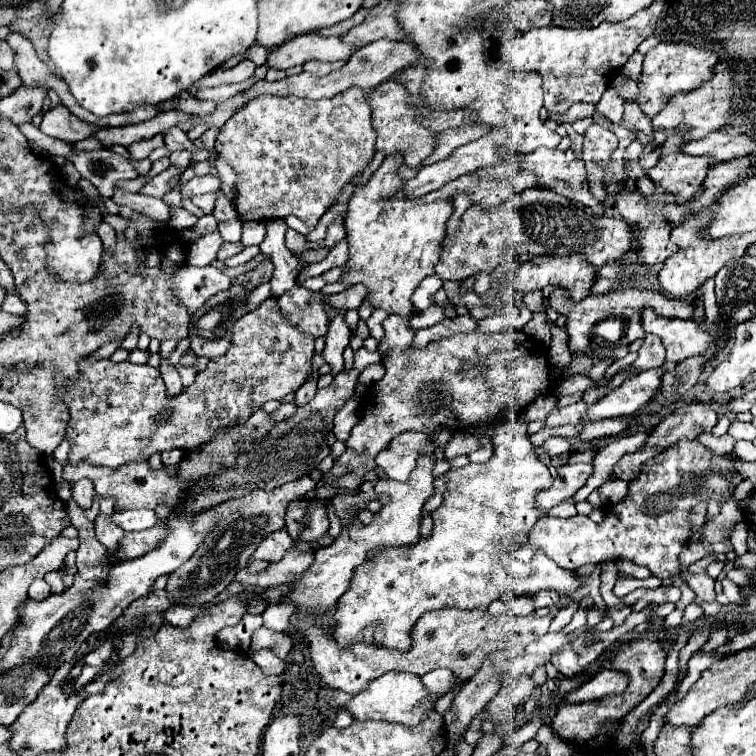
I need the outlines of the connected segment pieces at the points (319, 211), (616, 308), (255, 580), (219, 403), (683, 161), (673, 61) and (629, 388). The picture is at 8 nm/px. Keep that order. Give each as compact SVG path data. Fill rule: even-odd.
M349 88L329 100L255 98L219 130L215 150L237 174L235 202L241 220L269 220L295 214L305 226L315 228L341 188L375 154L367 92Z
M625 288L625 290L615 290L615 292L607 292L607 294L589 294L587 298L583 298L581 302L569 302L569 294L565 294L565 290L553 290L549 294L549 306L567 318L567 324L565 324L565 330L569 334L569 350L571 346L577 346L577 348L583 348L583 354L589 354L591 358L599 358L599 352L603 352L603 356L609 354L609 346L611 348L617 348L617 346L627 346L631 344L633 340L637 338L643 338L645 336L645 330L641 326L641 306L651 306L659 316L665 316L665 318L691 318L693 314L693 306L689 306L687 302L683 300L675 300L675 298L667 298L665 294L659 294L659 292L651 292L651 290L633 290L633 288ZM607 318L621 318L625 322L625 336L615 342L615 344L609 344L607 340L599 338L595 332L593 332L593 326L601 320L607 320Z
M291 548L279 562L269 564L269 568L265 572L249 574L247 568L243 568L236 572L235 580L245 586L263 586L263 588L287 584L287 582L295 580L297 576L301 576L303 570L307 570L311 566L311 562L313 562L313 554L297 552Z
M269 298L261 302L261 306L243 318L237 320L233 330L233 346L229 354L223 358L215 358L207 364L203 372L197 374L197 380L193 386L185 388L179 396L167 398L165 384L161 378L161 372L149 364L131 364L129 360L113 364L109 358L95 360L95 358L83 358L79 362L79 376L77 380L69 380L63 392L63 402L69 408L69 426L67 426L67 438L71 440L71 452L69 452L69 464L87 462L91 466L109 466L117 468L125 462L133 462L141 456L151 456L153 452L165 452L165 450L185 450L195 452L203 444L207 444L213 434L217 434L221 428L231 428L235 424L247 422L247 418L259 410L269 400L281 400L287 394L295 392L307 378L311 370L311 358L313 358L313 338L309 334L287 326L285 318L281 318L279 306L275 298ZM171 410L171 416L167 422L155 422L155 418Z
M679 152L663 156L655 168L645 170L645 176L665 188L677 204L685 204L703 190L709 166L711 158L707 156L687 156Z
M657 44L643 58L643 70L637 82L639 94L633 98L633 102L639 104L641 112L647 118L653 118L661 110L661 106L665 106L665 102L669 100L669 94L677 94L681 90L693 90L701 82L707 82L713 76L715 64L717 64L717 54L709 50L701 50L687 44Z
M647 370L645 374L637 374L625 380L621 386L599 398L595 404L587 408L581 416L583 420L603 420L603 418L617 418L621 414L635 414L649 402L653 390L657 390L657 382L661 382L661 374L665 370Z

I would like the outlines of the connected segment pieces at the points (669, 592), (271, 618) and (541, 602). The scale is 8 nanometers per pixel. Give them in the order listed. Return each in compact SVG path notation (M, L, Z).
M659 586L655 590L639 588L639 590L623 596L623 602L631 606L639 598L643 598L647 602L655 602L655 604L661 604L661 602L677 602L681 598L681 588L677 588L677 586Z
M271 604L261 616L263 616L263 626L269 630L277 630L277 632L289 632L291 628L291 616L295 614L295 606L293 604Z
M543 590L543 592L535 592L535 608L543 608L543 606L555 606L559 602L559 594L555 590Z

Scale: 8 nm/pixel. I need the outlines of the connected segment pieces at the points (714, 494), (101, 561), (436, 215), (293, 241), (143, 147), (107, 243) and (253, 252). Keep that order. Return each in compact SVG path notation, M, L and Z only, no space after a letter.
M681 440L677 446L659 452L643 464L641 474L631 480L627 496L603 510L601 524L579 514L567 520L545 516L533 526L529 542L519 546L513 556L521 562L529 562L533 552L541 550L565 570L625 558L639 566L647 566L659 578L675 576L679 574L677 556L689 540L691 508L701 500L731 500L729 480L735 472L733 460L709 454L697 440Z
M75 500L67 502L67 514L71 524L79 530L79 550L77 550L77 570L85 580L105 582L109 568L113 566L113 560L109 560L109 554L103 544L95 538L95 526L85 518L85 510L77 506Z
M401 154L387 156L367 186L359 186L351 196L345 216L349 260L341 282L347 286L363 284L367 288L365 300L373 308L411 318L415 312L411 296L425 276L435 274L453 204L445 200L433 204L419 204L415 198L397 200L395 194L403 186L403 180L397 176L401 164Z
M287 228L285 244L287 244L287 246L289 246L289 250L291 250L291 252L295 252L295 254L309 252L307 242L305 242L305 236L303 236L303 234L299 234L299 232L295 232L295 230L291 230L291 228Z
M157 134L157 136L153 136L151 140L143 140L143 142L131 144L131 146L129 146L129 152L131 152L131 156L133 156L135 160L141 160L141 158L147 158L149 152L151 152L153 148L157 148L157 146L163 146L163 134Z
M101 222L99 228L97 228L97 236L99 236L101 242L103 242L103 250L105 250L105 252L111 252L111 248L113 248L115 242L117 242L115 230L113 230L107 222Z
M245 246L239 254L231 256L225 260L225 266L239 266L239 264L245 264L249 262L251 258L255 258L259 254L259 246Z

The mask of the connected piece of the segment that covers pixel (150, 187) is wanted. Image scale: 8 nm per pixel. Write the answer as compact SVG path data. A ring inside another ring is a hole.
M167 168L165 172L161 172L161 174L157 174L155 178L151 178L139 192L141 194L149 194L149 196L159 196L159 198L163 198L171 188L169 188L169 180L177 174L179 170L177 168Z

